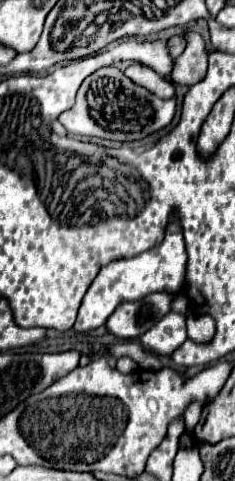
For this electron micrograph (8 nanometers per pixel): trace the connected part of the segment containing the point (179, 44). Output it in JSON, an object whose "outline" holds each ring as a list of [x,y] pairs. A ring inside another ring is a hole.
{"outline":[[[172,36],[172,38],[168,40],[168,52],[170,52],[172,58],[178,58],[178,56],[184,52],[184,48],[186,48],[184,36]]]}

